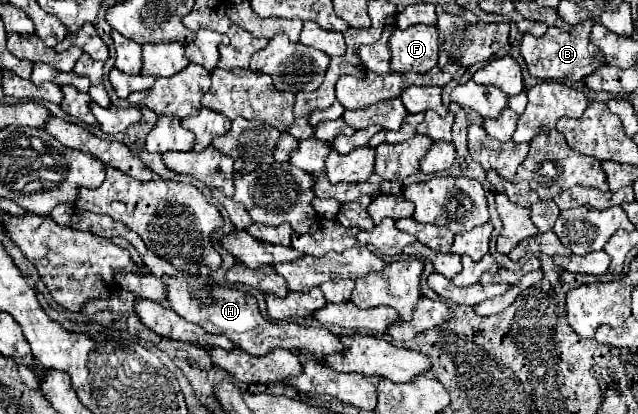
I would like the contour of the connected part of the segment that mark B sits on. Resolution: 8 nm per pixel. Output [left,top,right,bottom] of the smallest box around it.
[520,21,604,83]

